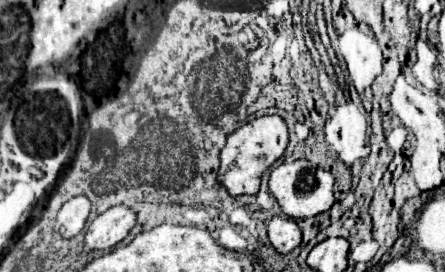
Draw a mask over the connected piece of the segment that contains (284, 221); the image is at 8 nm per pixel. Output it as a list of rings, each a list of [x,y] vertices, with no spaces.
[[[274,216],[268,224],[268,238],[280,254],[288,254],[300,244],[302,230],[294,218]]]

